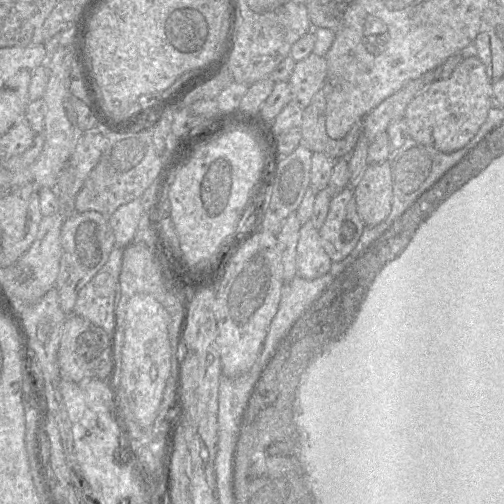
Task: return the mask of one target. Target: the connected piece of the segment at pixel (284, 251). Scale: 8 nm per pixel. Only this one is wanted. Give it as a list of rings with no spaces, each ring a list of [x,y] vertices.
[[[291,213],[284,221],[276,235],[279,245],[279,255],[283,265],[284,282],[291,281],[298,273],[296,266],[296,248],[302,224],[297,214]]]

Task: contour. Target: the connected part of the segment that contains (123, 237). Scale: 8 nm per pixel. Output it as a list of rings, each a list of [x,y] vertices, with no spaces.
[[[138,198],[119,206],[108,218],[116,247],[124,250],[135,244],[134,238],[142,214],[143,207]]]

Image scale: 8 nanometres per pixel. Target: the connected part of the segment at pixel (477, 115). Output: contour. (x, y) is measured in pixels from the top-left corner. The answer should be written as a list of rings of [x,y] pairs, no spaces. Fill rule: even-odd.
[[[467,52],[449,77],[435,79],[408,104],[404,120],[410,138],[443,152],[463,147],[488,116],[492,107],[492,85],[482,61],[474,52]]]

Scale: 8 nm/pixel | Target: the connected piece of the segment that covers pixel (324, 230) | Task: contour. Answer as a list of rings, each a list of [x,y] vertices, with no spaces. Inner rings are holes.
[[[347,186],[332,196],[327,217],[319,229],[321,245],[332,262],[341,261],[351,253],[358,243],[364,228],[365,224],[357,212],[353,187]]]

